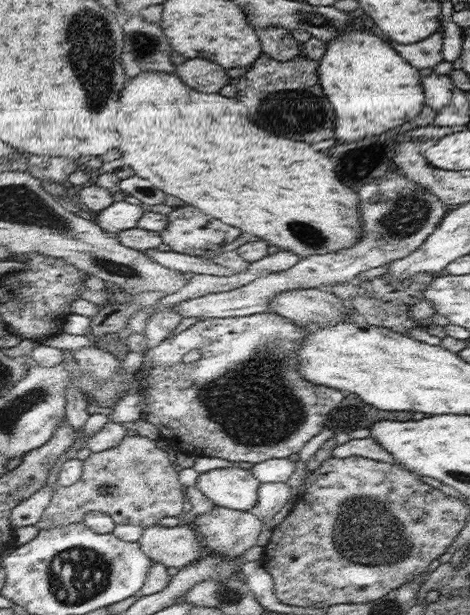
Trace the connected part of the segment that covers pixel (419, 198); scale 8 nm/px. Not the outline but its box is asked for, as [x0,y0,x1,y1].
[175,171,448,318]

